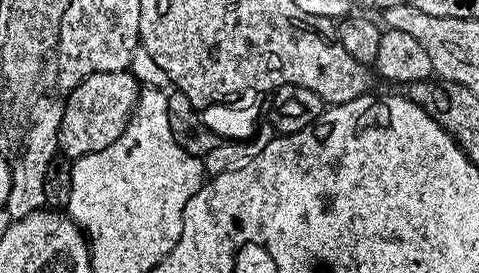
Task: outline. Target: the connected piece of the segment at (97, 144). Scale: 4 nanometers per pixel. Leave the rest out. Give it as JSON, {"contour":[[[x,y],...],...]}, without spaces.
{"contour":[[[128,69],[95,73],[78,83],[60,111],[59,152],[65,153],[68,159],[75,159],[110,147],[110,143],[122,135],[132,112],[136,110],[141,88],[140,82]]]}

